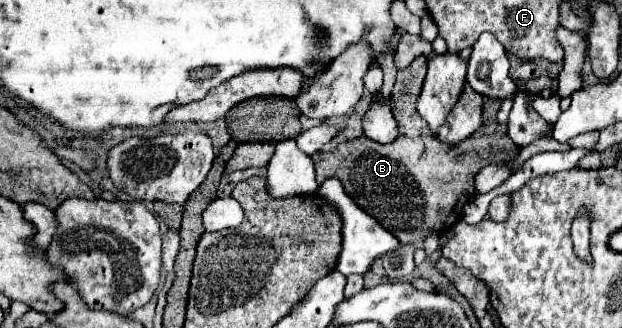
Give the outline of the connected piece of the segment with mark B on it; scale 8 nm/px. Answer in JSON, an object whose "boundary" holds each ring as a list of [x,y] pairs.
{"boundary":[[[418,56],[408,68],[398,72],[392,110],[400,126],[400,136],[392,144],[378,144],[368,138],[350,140],[338,144],[332,152],[312,154],[316,166],[316,180],[336,176],[342,180],[348,194],[370,216],[374,216],[386,230],[396,234],[400,244],[422,248],[422,242],[430,234],[440,234],[458,222],[458,204],[462,206],[474,194],[476,174],[488,164],[510,164],[518,156],[518,146],[508,138],[506,126],[490,120],[482,124],[470,138],[450,146],[428,132],[428,124],[416,110],[428,60]]]}

